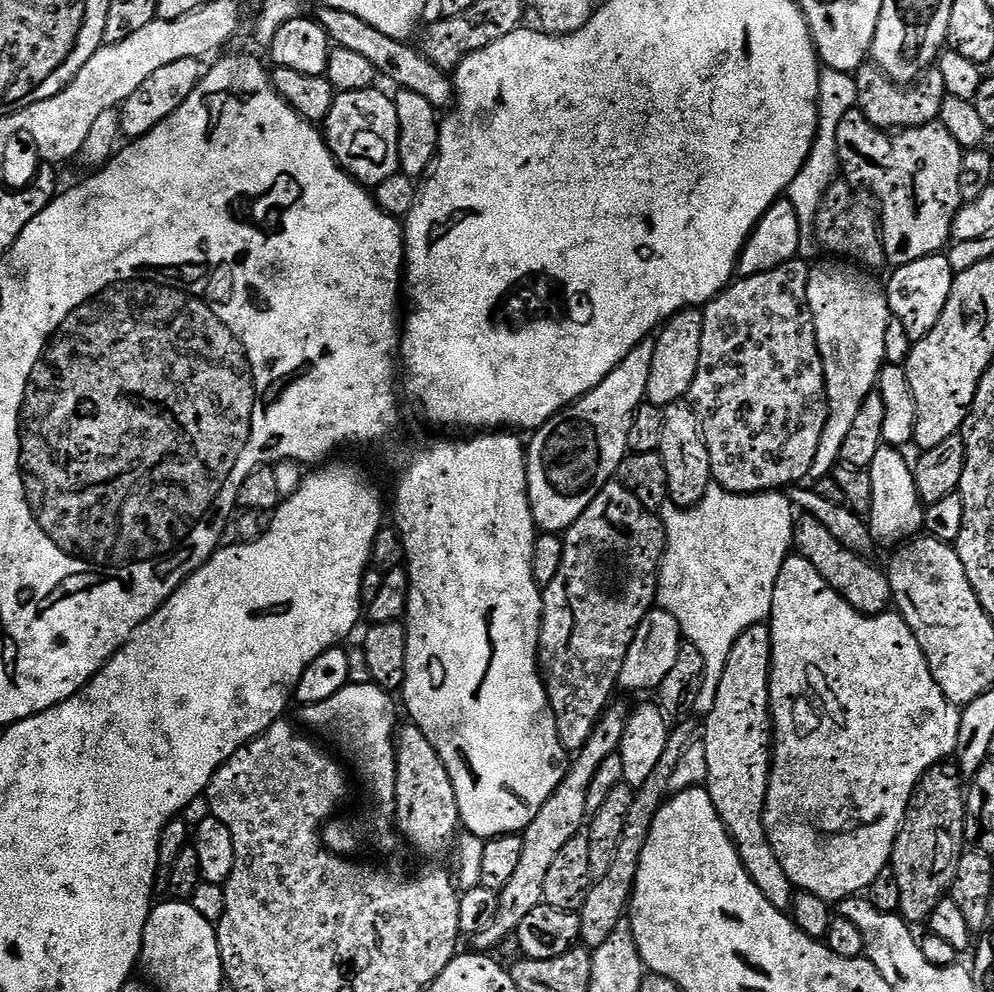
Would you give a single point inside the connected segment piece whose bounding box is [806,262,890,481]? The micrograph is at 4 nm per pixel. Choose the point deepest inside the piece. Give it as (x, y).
(850, 311)

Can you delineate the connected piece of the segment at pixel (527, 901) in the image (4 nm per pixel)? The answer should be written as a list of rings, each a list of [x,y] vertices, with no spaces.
[[[609,707],[594,726],[594,734],[586,738],[586,746],[582,746],[579,752],[571,757],[564,773],[562,782],[554,790],[554,794],[546,796],[546,806],[538,810],[538,815],[530,826],[525,828],[522,835],[522,862],[518,862],[518,870],[514,870],[514,878],[506,882],[506,886],[498,893],[500,905],[498,914],[486,930],[482,930],[476,936],[471,937],[470,944],[473,944],[475,951],[480,954],[488,954],[496,948],[504,939],[515,933],[516,927],[534,910],[534,906],[544,903],[544,887],[546,886],[546,873],[549,872],[554,858],[560,853],[570,838],[581,835],[586,824],[588,812],[586,810],[586,794],[590,788],[590,782],[597,774],[599,766],[610,755],[619,753],[620,743],[623,738],[623,731],[629,718],[629,709]]]

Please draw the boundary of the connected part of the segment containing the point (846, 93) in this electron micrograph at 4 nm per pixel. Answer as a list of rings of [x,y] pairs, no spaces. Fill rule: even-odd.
[[[825,67],[820,73],[818,86],[818,130],[814,138],[814,146],[794,182],[790,182],[786,199],[794,206],[794,214],[798,214],[800,223],[800,251],[799,255],[809,258],[818,252],[816,243],[816,215],[824,201],[826,190],[836,183],[840,172],[840,159],[838,158],[838,122],[842,122],[842,114],[856,107],[858,86],[853,73],[843,72]]]

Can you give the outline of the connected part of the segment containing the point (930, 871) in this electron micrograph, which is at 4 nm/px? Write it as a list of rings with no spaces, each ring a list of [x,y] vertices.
[[[955,763],[935,764],[916,783],[904,824],[892,847],[890,861],[890,871],[894,878],[898,878],[898,890],[902,894],[899,915],[909,925],[923,925],[932,917],[938,902],[949,895],[962,855],[965,803],[966,784]]]

